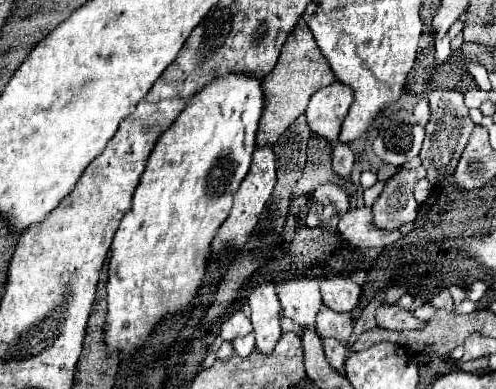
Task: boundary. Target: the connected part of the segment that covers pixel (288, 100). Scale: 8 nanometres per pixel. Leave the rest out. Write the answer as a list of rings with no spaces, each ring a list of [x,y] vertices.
[[[299,19],[295,31],[289,35],[287,43],[283,45],[283,51],[279,55],[279,61],[275,69],[263,77],[263,97],[265,97],[265,107],[263,107],[263,119],[259,121],[259,139],[255,139],[257,147],[265,145],[275,145],[279,137],[289,129],[289,125],[305,113],[305,107],[311,99],[313,93],[317,93],[321,87],[331,85],[335,81],[335,75],[321,55],[313,33],[305,25],[303,19]]]

